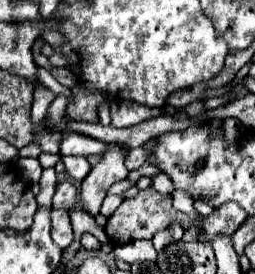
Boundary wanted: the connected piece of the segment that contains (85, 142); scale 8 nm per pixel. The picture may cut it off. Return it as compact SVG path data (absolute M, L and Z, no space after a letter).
M64 133L60 141L62 155L92 155L92 153L102 155L110 147L112 147L110 143L102 143L80 133Z

